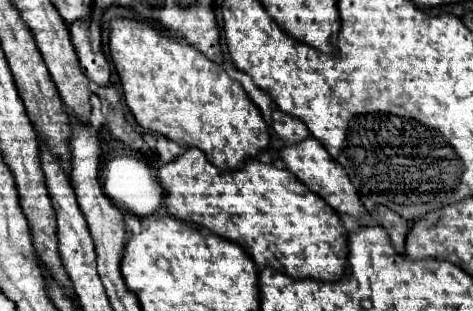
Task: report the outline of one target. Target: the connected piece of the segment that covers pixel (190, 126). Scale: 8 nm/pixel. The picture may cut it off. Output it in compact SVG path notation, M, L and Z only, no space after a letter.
M115 17L109 27L109 49L123 85L125 103L141 127L165 135L183 147L201 149L207 153L207 159L221 169L239 169L247 157L257 157L257 153L267 147L267 123L263 121L257 105L249 99L239 81L233 81L221 65L207 59L193 45L167 39L157 29L137 19Z

